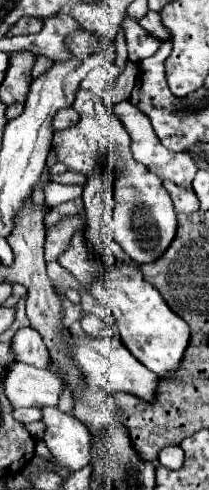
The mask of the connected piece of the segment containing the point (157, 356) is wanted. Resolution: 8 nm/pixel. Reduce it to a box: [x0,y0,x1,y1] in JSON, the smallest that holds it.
[58,229,190,379]

